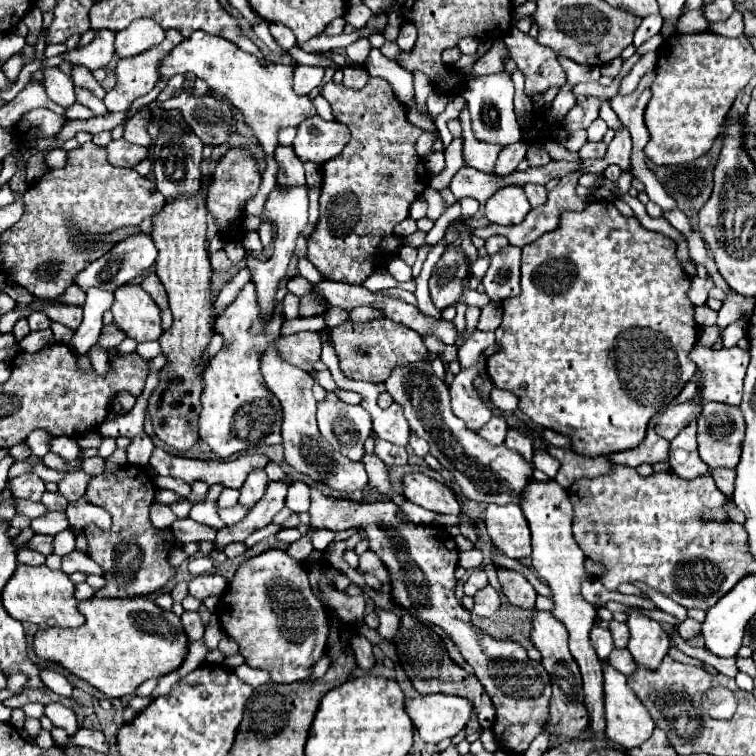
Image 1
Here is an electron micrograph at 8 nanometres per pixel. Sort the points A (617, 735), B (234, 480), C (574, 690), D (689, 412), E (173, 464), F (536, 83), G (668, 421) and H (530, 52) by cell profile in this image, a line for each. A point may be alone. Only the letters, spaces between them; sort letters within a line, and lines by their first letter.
A
B E
C
D G
F H

